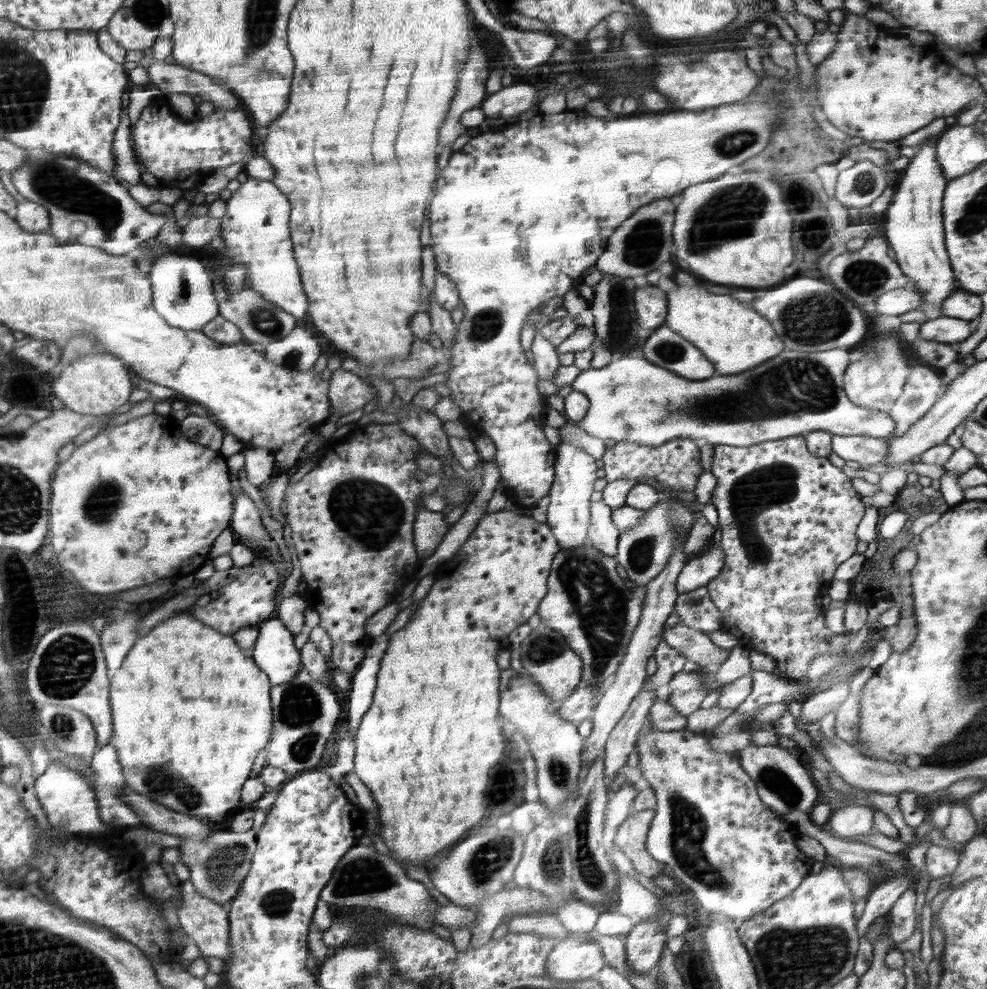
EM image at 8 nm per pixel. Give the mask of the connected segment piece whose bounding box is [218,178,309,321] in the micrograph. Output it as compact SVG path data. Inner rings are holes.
M248 178L240 190L227 201L227 214L223 217L221 232L221 262L244 264L247 273L246 285L259 292L264 300L277 304L300 321L308 313L308 294L302 288L300 267L294 258L293 242L290 238L289 218L291 204L288 197L272 184L272 181Z

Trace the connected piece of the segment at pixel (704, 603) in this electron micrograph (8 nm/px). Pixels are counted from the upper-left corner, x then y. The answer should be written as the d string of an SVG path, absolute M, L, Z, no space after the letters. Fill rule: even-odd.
M706 585L679 594L675 610L674 612L679 616L680 624L690 628L703 633L711 633L721 628L720 612L711 601Z

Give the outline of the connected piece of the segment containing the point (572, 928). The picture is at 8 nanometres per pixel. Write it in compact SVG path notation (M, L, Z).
M571 900L556 908L553 913L569 934L593 931L599 917L599 910L593 904L580 900Z

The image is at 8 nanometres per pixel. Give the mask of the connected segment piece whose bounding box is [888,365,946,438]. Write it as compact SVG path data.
M914 365L906 378L906 404L893 404L893 408L888 412L890 418L896 422L893 430L893 438L900 437L909 431L909 428L920 420L933 407L938 397L944 394L946 387L942 383L942 372L936 368L926 365Z

